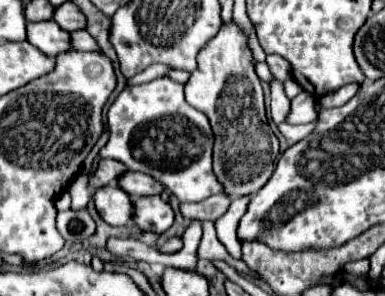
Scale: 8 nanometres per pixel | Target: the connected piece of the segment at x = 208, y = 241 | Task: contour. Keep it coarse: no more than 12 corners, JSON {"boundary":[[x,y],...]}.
{"boundary":[[204,222],[198,258],[224,260],[238,272],[262,280],[243,260],[234,260],[216,238],[214,222]]}

